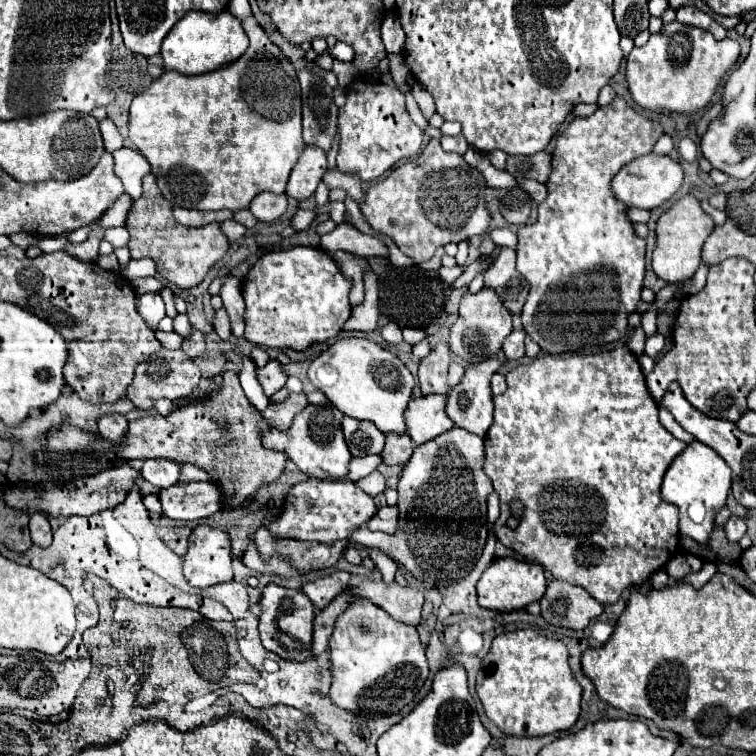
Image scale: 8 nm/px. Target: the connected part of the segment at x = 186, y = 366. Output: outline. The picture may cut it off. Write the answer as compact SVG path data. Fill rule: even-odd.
M161 348L159 352L151 354L149 360L137 364L135 378L127 388L127 398L133 402L135 408L151 410L151 408L155 408L155 402L159 398L169 398L173 402L179 398L189 398L193 394L193 390L197 388L199 378L201 378L201 372L199 372L197 364L183 350Z

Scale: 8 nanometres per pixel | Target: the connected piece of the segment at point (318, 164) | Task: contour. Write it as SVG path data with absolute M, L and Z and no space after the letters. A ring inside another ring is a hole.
M307 146L303 150L299 162L291 170L285 194L293 196L297 200L309 198L315 192L317 184L321 182L325 170L327 170L325 152L321 152L321 148L309 148Z

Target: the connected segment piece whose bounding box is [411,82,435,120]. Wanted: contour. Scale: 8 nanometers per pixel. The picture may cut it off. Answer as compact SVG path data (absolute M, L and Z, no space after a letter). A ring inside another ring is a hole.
M415 82L411 90L413 90L413 96L415 96L415 100L417 100L417 104L419 104L423 116L429 120L429 118L435 114L435 102L433 102L431 94L429 94L419 82Z

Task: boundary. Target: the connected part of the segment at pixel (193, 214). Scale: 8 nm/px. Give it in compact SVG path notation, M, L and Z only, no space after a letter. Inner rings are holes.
M173 208L173 216L179 224L199 228L207 226L211 222L225 222L233 216L229 210L217 210L217 212L199 212L199 210L185 210L185 208Z

